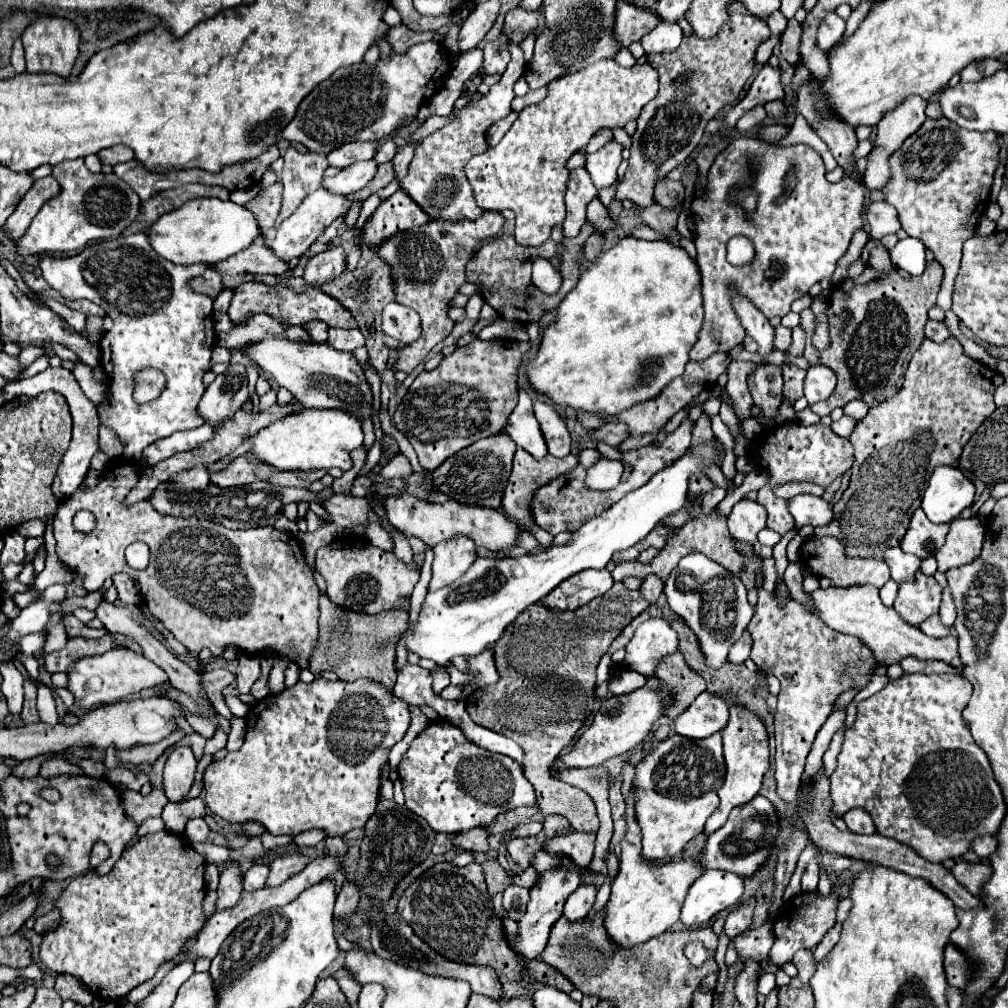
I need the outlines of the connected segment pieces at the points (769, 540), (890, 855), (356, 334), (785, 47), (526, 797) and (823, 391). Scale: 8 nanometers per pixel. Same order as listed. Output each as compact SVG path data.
M761 529L759 535L757 535L757 539L759 539L761 545L769 545L769 547L773 547L775 543L779 543L781 535L775 533L775 531L771 531L771 529Z
M823 771L819 773L819 777L815 779L815 785L813 787L805 787L801 789L801 795L807 797L809 801L809 809L803 809L801 811L801 817L803 821L807 823L807 829L809 829L809 835L811 835L811 841L821 849L821 851L827 851L827 853L835 853L835 855L841 855L841 857L851 857L851 859L863 859L867 863L877 863L877 865L885 865L889 869L897 869L901 873L907 873L911 877L921 877L925 881L929 881L935 889L939 889L945 897L949 897L953 901L955 907L959 909L973 909L973 905L977 907L979 905L979 899L973 897L967 889L963 889L955 877L939 863L931 863L931 861L925 861L923 857L919 857L911 847L905 847L889 837L881 837L881 835L843 835L835 825L833 825L833 811L831 811L831 797L829 797L829 779L823 775Z
M329 329L329 343L339 351L353 353L365 345L365 337L359 329Z
M789 19L787 29L781 35L781 45L779 45L779 53L789 65L797 65L797 61L801 59L799 43L801 43L801 25L795 19Z
M437 721L421 731L403 755L399 767L405 807L423 817L431 829L451 835L491 823L499 813L521 805L535 805L535 789L525 779L521 765L471 743L463 731L451 723Z
M813 365L807 369L805 377L805 397L809 405L815 405L819 401L825 401L837 385L835 373L825 365Z

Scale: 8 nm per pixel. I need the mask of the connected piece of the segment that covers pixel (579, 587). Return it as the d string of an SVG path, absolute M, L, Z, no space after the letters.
M606 568L585 569L561 582L553 593L545 595L545 607L553 611L573 611L591 599L605 595L613 585L611 573Z

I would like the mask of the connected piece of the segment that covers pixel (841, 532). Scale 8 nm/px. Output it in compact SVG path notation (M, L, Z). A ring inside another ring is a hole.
M949 337L943 343L933 343L931 339L925 339L909 361L901 391L889 401L877 405L875 409L869 409L869 413L861 421L857 421L853 433L849 435L849 441L855 447L851 483L843 493L843 499L835 503L837 519L833 519L825 527L817 527L813 535L829 535L839 539L845 545L847 555L851 557L859 555L883 559L887 547L895 547L901 543L901 537L909 527L913 509L921 505L921 493L925 491L933 469L939 465L959 467L959 455L963 447L977 431L977 427L995 411L993 393L1001 383L1003 375L999 375L995 369L985 367L979 361L975 361L973 373L973 359L965 355L963 345L955 337Z

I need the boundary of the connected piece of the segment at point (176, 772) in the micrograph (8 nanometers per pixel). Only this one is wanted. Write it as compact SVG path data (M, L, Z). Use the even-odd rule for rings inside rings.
M175 747L173 753L167 757L165 773L163 773L163 787L165 795L171 803L185 801L197 771L197 759L189 747Z

